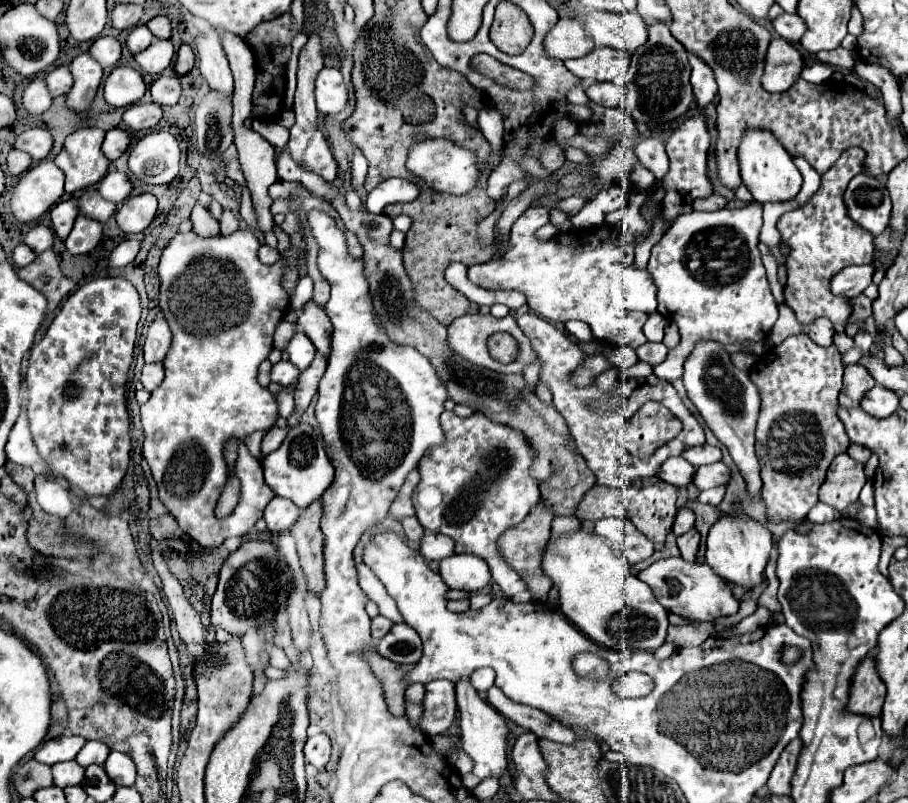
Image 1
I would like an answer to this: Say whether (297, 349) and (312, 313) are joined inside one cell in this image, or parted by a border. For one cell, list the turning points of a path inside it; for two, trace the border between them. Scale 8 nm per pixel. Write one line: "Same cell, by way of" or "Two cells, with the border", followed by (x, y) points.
Two cells, with the border (299, 330), (303, 331), (311, 339), (311, 342), (313, 342), (313, 344), (315, 345), (316, 351)

